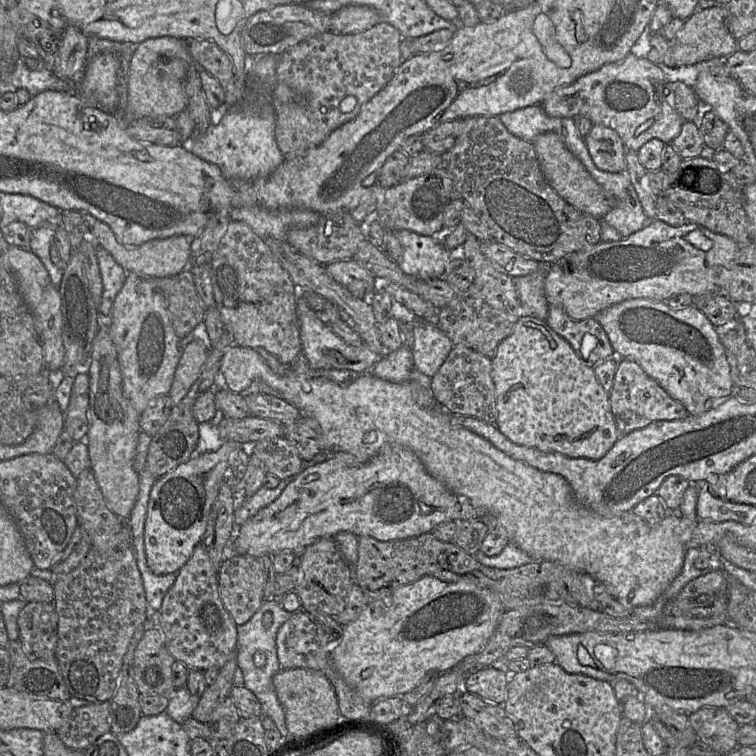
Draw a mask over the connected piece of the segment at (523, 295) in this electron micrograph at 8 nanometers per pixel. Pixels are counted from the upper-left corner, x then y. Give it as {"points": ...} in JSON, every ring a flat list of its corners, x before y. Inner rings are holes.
{"points":[[539,263,539,269,529,275,511,277,519,294,523,316,546,320,549,304,544,294,544,278,552,264]]}

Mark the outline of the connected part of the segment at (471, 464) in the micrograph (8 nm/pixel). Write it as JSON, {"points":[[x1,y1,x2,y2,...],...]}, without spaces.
{"points":[[232,345,225,352,219,372,225,379,226,389,234,393,246,391,255,380,261,380,278,391,281,398,297,407,302,415,310,416,319,423,323,450,334,454,350,453,357,463,362,464,385,444,397,444,413,451,428,473,458,497,469,500,477,511,477,519,490,528,502,530,512,543,528,553,534,561,551,561,591,575,597,582,605,584,608,592,630,611,653,604,682,570,685,553,700,520,696,512,699,493,697,482,690,482,680,506,668,510,670,512,656,524,648,524,632,510,614,517,603,517,580,504,562,476,539,471,509,457,489,441,454,422,452,414,440,405,432,409,418,406,413,399,410,382,386,381,373,375,370,370,357,375,347,386,340,386,322,377,283,377,271,370,256,349,238,345]]}

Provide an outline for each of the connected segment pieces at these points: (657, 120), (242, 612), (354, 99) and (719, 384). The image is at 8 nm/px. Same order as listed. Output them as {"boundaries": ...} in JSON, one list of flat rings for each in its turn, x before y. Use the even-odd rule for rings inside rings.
{"boundaries":[[[630,53,619,62,605,64,571,84,555,89,539,105,551,117,581,115,593,124,609,127,617,132,627,150,638,152,651,139,671,144,681,132,684,119,664,96,668,82,666,67]],[[228,556,218,570,218,588,235,624,241,626,248,622,264,602,264,574,258,558]],[[380,22,355,34,327,31,281,54,272,104,276,143,283,157,301,155,320,145,334,130,354,119,403,62,401,40,395,27]],[[637,298,612,305,594,318,607,334,616,356,638,363,684,406,688,415,700,415,733,395,733,362,721,341,720,330,695,305,675,310,666,301]]]}

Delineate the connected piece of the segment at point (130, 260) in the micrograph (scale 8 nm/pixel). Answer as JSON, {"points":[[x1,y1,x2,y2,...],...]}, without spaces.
{"points":[[96,218,88,223,88,236,97,246,106,249,125,271,164,278,177,275,191,264,190,246,193,241,191,236,176,235,164,239,153,239,138,246,126,246,118,242,107,224]]}

